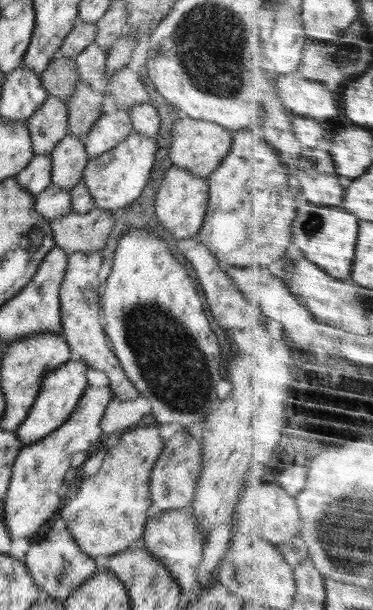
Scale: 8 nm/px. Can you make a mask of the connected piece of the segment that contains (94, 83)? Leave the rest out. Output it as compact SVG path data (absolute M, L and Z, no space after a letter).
M94 41L75 56L79 81L89 83L94 90L103 92L107 84L107 54L105 49Z

